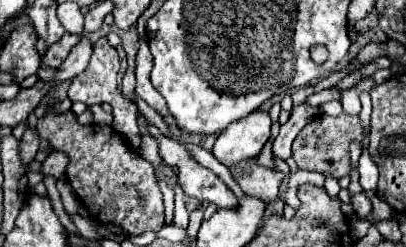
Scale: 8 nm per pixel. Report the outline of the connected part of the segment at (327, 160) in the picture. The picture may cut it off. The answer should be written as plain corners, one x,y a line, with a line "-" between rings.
343,111
339,117
331,117
331,115
321,113
311,123
307,123
301,129
301,133
295,137
293,159
299,169
319,171
325,177
341,179
351,173
351,161
349,161
351,141
357,141
361,145
363,139
365,139
365,133
363,133
363,125
361,125
359,115
349,115

